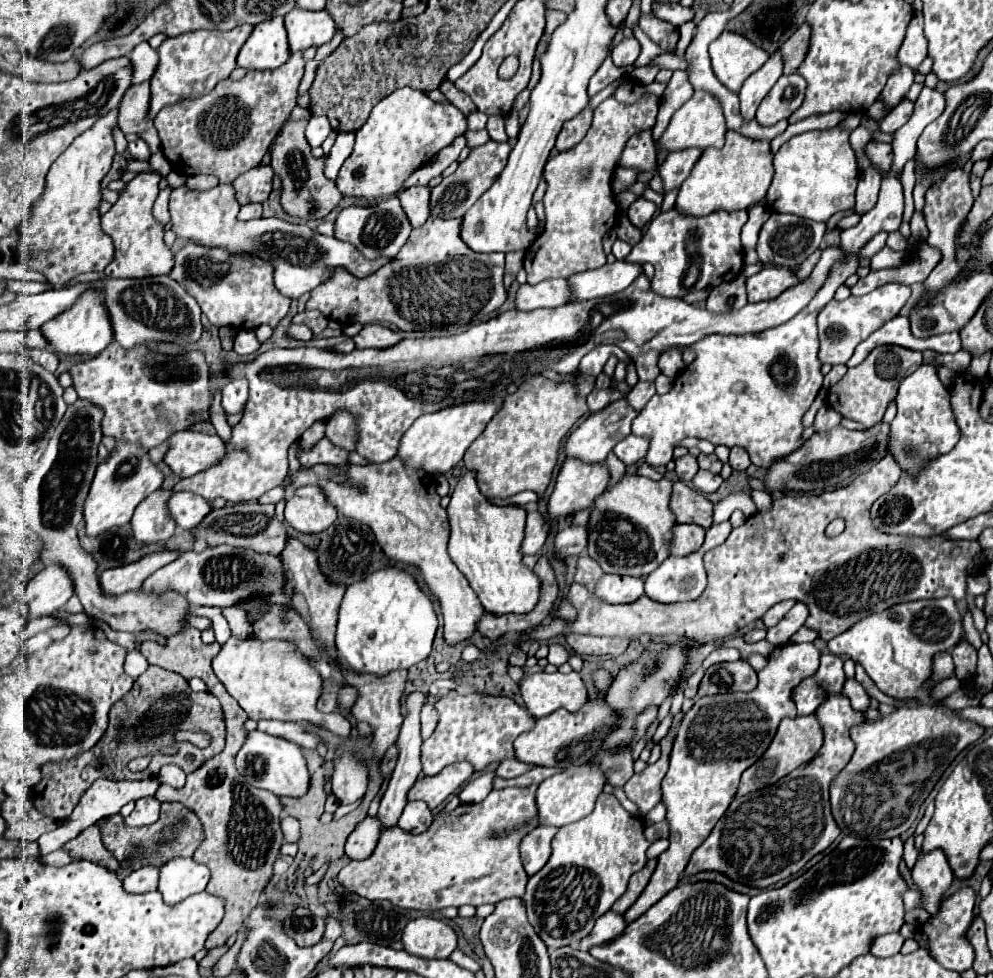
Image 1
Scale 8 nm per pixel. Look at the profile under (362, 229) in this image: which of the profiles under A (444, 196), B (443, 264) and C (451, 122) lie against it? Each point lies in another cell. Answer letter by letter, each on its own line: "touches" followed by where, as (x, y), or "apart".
A: apart
B: touches (403, 245)
C: touches (381, 198)

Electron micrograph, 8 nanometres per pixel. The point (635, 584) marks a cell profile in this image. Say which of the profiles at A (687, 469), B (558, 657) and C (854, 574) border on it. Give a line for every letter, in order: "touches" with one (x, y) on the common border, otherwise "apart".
A: apart
B: apart
C: touches (616, 603)

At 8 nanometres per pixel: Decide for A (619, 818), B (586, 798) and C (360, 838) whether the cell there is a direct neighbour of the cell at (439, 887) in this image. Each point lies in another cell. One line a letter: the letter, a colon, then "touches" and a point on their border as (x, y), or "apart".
A: touches (525, 887)
B: touches (537, 806)
C: touches (372, 852)

